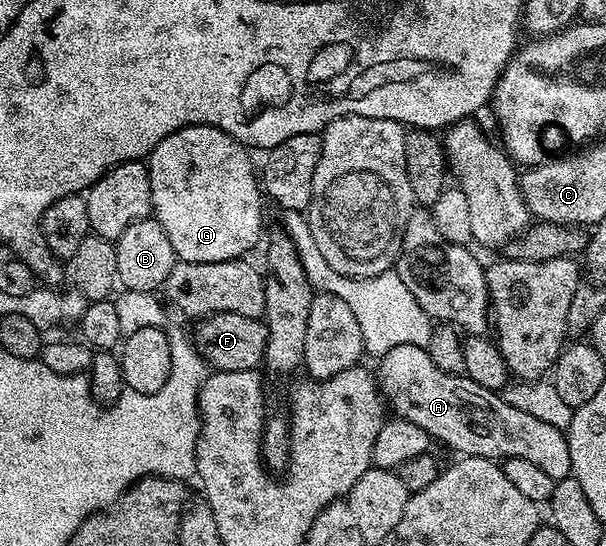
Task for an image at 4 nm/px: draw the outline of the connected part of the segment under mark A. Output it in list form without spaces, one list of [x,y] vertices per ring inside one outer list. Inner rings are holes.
[[[396,346],[388,350],[377,361],[376,379],[378,390],[382,393],[383,401],[388,405],[395,417],[399,420],[413,422],[420,426],[430,436],[431,441],[447,444],[452,451],[458,452],[459,457],[479,456],[489,460],[511,460],[524,458],[524,462],[533,462],[548,478],[562,480],[571,475],[570,451],[563,429],[548,426],[548,422],[540,422],[540,418],[528,414],[525,410],[516,410],[516,406],[508,406],[499,393],[480,386],[480,382],[472,382],[465,375],[453,376],[440,370],[432,362],[427,349],[420,346]]]

